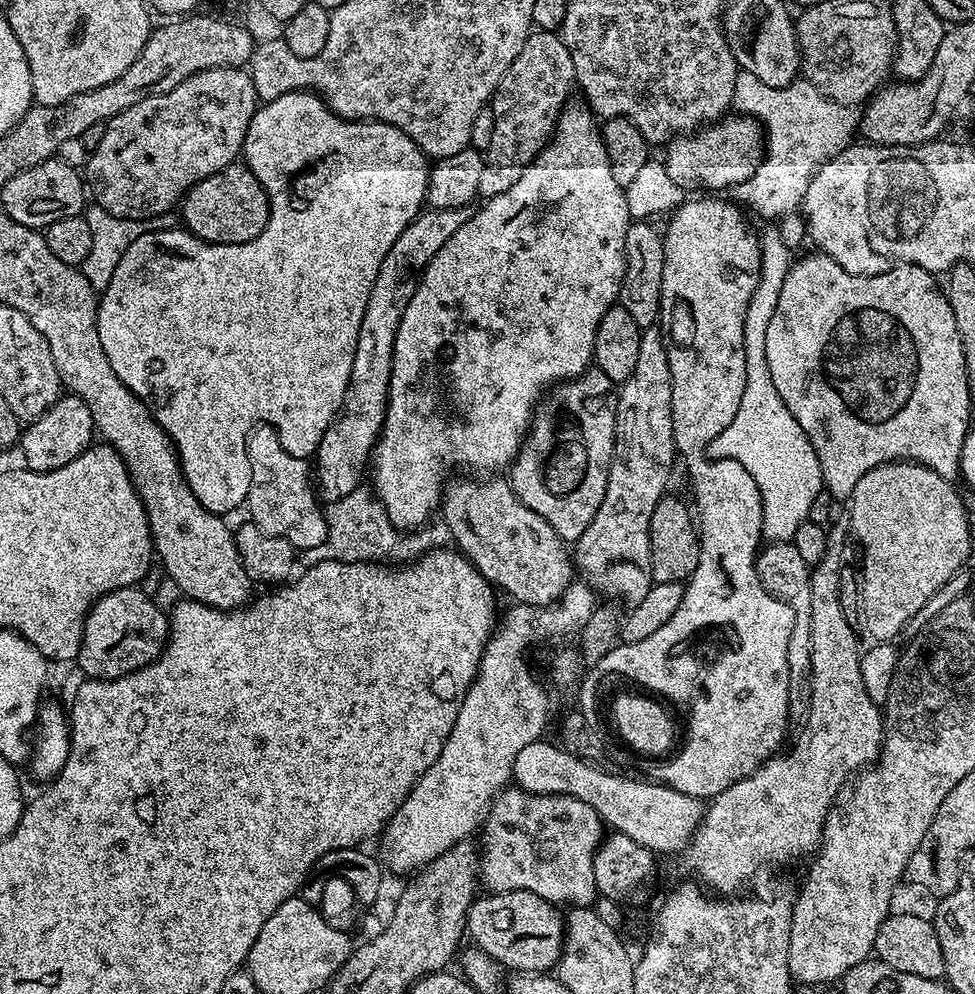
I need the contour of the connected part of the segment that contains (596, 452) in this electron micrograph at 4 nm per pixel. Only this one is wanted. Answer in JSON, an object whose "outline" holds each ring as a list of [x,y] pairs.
{"outline":[[[589,370],[574,380],[566,380],[551,389],[552,404],[545,403],[544,416],[533,419],[520,453],[510,465],[510,483],[516,497],[538,518],[546,518],[565,542],[575,542],[594,519],[606,494],[607,475],[615,448],[615,414],[618,386],[599,370]]]}

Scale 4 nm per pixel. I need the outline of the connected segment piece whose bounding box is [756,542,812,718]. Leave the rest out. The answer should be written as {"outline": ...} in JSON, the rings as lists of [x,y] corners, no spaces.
{"outline":[[[768,542],[761,547],[756,558],[756,569],[762,586],[775,600],[786,602],[794,610],[794,630],[786,646],[786,666],[790,670],[790,690],[788,702],[793,717],[800,718],[808,711],[812,697],[812,643],[810,642],[810,586],[812,573],[810,566],[802,559],[802,554],[790,542]]]}

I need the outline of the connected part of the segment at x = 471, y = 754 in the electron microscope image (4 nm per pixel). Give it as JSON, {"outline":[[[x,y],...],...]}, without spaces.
{"outline":[[[574,582],[556,603],[549,604],[546,608],[513,603],[512,609],[505,616],[503,613],[502,623],[493,631],[488,645],[484,647],[480,669],[476,672],[466,698],[460,704],[458,718],[442,746],[442,754],[438,754],[434,766],[430,766],[430,770],[422,774],[422,778],[402,802],[402,806],[398,806],[398,810],[382,828],[379,855],[389,873],[415,873],[434,858],[446,854],[446,850],[450,850],[455,844],[467,841],[467,836],[485,823],[486,813],[493,800],[509,787],[513,779],[515,758],[527,745],[545,735],[544,727],[548,724],[548,696],[524,661],[528,656],[528,647],[539,640],[560,636],[563,632],[578,634],[586,626],[586,622],[590,622],[597,606],[598,596],[591,585]]]}

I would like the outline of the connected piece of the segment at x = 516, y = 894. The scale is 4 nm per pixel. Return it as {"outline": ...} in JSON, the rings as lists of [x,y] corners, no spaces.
{"outline":[[[526,890],[477,895],[471,906],[468,907],[466,921],[466,932],[470,940],[472,936],[471,943],[475,947],[481,948],[486,954],[490,954],[500,963],[501,968],[505,970],[513,968],[511,971],[516,974],[544,974],[555,969],[564,949],[565,927],[565,917],[557,905],[550,903],[538,894],[530,894]]]}

